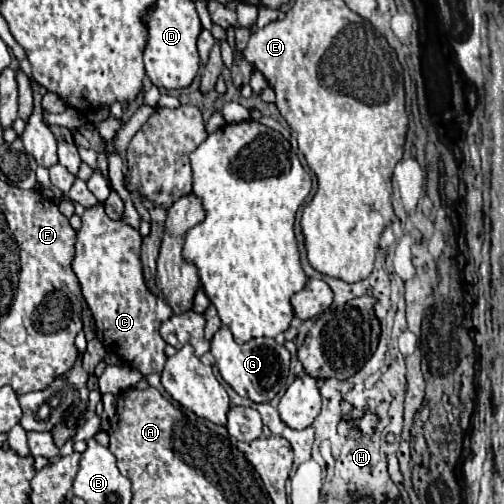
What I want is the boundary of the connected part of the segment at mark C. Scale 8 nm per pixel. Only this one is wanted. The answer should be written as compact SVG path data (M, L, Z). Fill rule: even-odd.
M98 203L84 209L82 227L76 237L72 269L82 285L82 295L92 311L96 331L102 335L106 349L116 353L128 363L128 367L138 369L142 375L160 373L168 357L164 353L166 341L160 337L158 329L162 321L172 317L172 309L162 297L152 295L144 283L140 261L142 235L122 219L110 219L104 205Z

